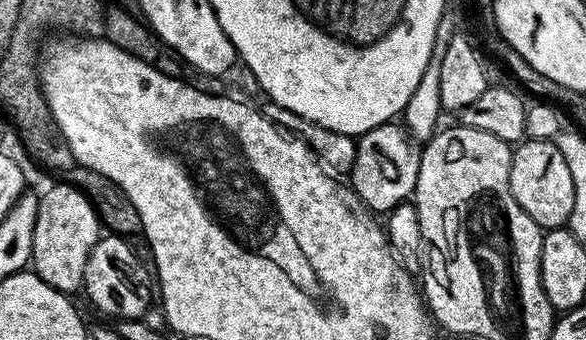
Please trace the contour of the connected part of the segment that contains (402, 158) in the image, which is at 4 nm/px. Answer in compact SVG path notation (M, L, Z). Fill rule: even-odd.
M388 122L373 130L363 133L357 140L357 158L353 170L349 173L349 187L358 194L365 208L370 208L376 214L392 212L398 204L406 204L412 199L417 186L419 173L420 149L416 147L410 136L398 123Z

